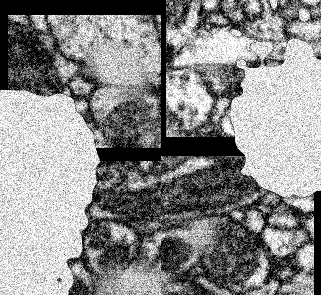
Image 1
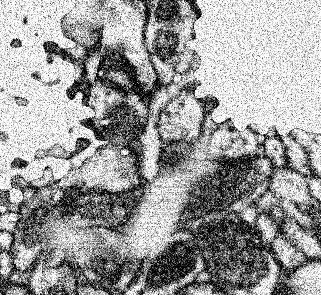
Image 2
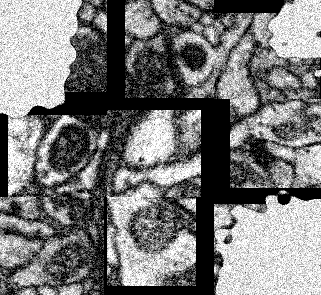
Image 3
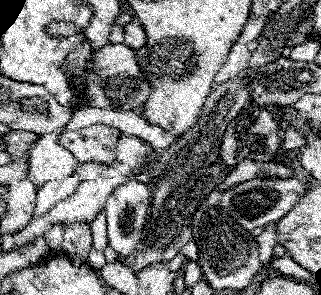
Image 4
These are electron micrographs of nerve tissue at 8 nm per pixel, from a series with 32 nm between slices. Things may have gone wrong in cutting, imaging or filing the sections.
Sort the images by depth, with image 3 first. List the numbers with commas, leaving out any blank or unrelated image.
3, 4, 2, 1

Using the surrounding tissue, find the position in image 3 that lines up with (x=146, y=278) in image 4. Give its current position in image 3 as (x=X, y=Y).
(x=150, y=21)

